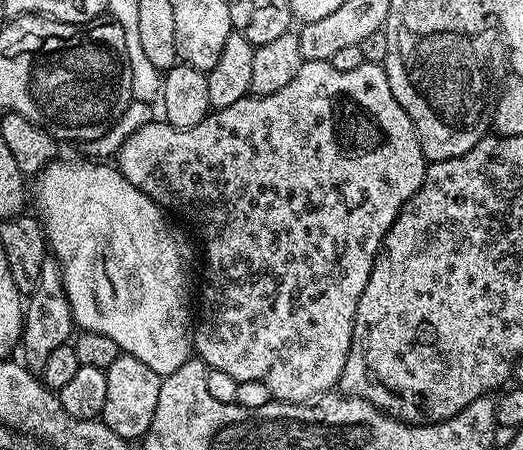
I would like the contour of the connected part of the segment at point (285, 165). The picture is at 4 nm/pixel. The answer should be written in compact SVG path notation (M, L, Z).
M305 61L304 66L298 71L298 75L294 75L294 79L290 83L286 83L286 87L282 87L279 91L274 91L270 95L262 95L261 97L249 95L238 99L238 103L230 103L230 107L222 107L209 112L208 117L202 119L202 123L198 123L194 127L179 129L168 124L163 119L147 121L146 124L133 130L121 142L114 161L120 174L130 183L134 183L134 187L138 187L138 191L142 191L155 205L159 205L165 211L177 209L186 220L192 221L193 227L200 232L200 241L204 244L204 282L200 285L200 313L198 309L198 320L195 322L194 332L192 333L192 349L195 356L203 361L209 369L226 371L226 375L230 375L238 383L241 381L261 381L268 388L269 398L281 402L308 403L313 399L319 398L321 394L327 394L329 391L335 390L342 375L342 367L346 367L346 355L350 351L350 339L354 331L354 315L358 311L358 299L362 299L362 291L366 291L366 283L370 279L370 271L376 258L376 252L380 250L380 243L394 223L396 216L400 214L402 206L415 195L418 187L424 181L426 168L424 152L418 143L418 135L414 131L414 123L410 123L410 115L406 115L406 111L402 111L398 99L394 99L394 91L390 91L390 83L386 79L386 71L383 65L369 65L365 63L354 67L354 71L338 71L338 67L334 67L331 61Z

